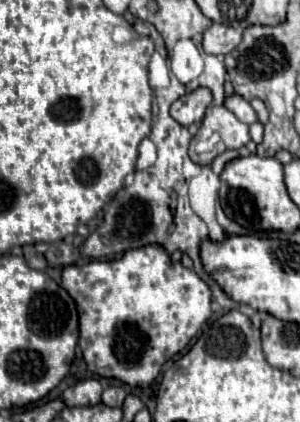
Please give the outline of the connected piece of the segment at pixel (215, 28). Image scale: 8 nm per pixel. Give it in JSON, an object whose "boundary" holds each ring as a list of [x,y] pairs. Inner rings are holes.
{"boundary":[[[213,23],[203,33],[203,49],[211,55],[227,55],[241,43],[241,33],[233,27]]]}

